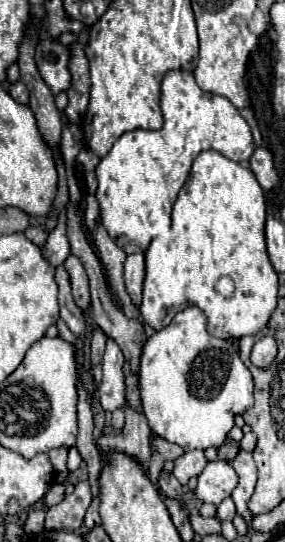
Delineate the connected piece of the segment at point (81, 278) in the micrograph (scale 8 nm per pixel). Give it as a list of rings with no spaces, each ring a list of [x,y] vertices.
[[[73,255],[67,257],[67,261],[63,263],[69,271],[69,277],[71,277],[71,287],[73,287],[73,299],[75,299],[75,305],[81,309],[81,311],[87,311],[89,309],[89,279],[87,279],[87,273],[81,265],[81,261]]]

